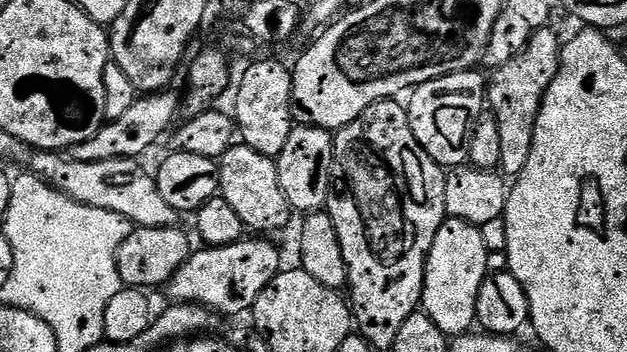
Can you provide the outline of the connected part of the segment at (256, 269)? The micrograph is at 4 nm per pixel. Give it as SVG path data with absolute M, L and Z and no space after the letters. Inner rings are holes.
M245 238L237 244L221 248L201 247L193 251L186 263L173 274L166 285L169 301L178 304L199 304L213 314L240 316L251 313L258 294L282 271L280 252L268 238Z

